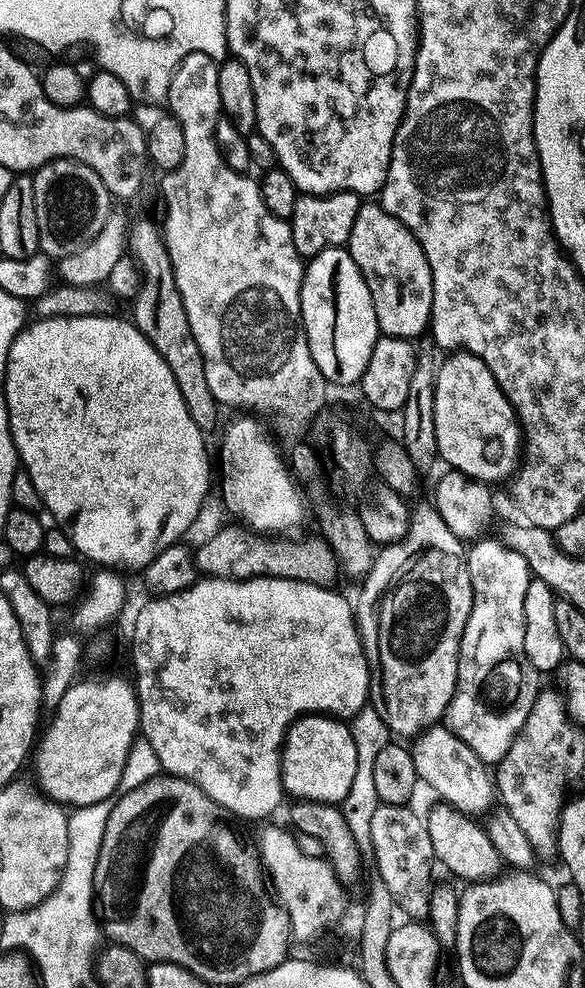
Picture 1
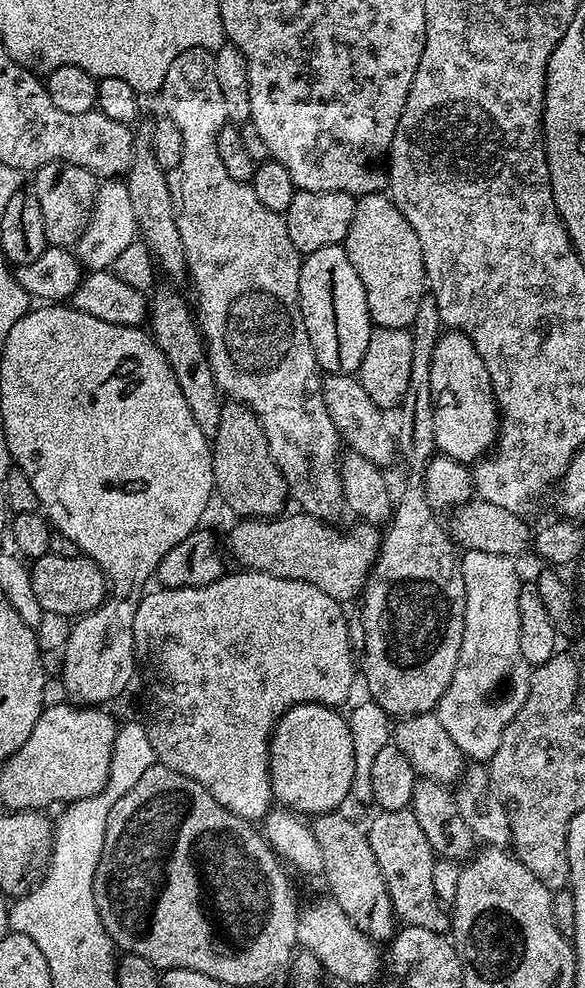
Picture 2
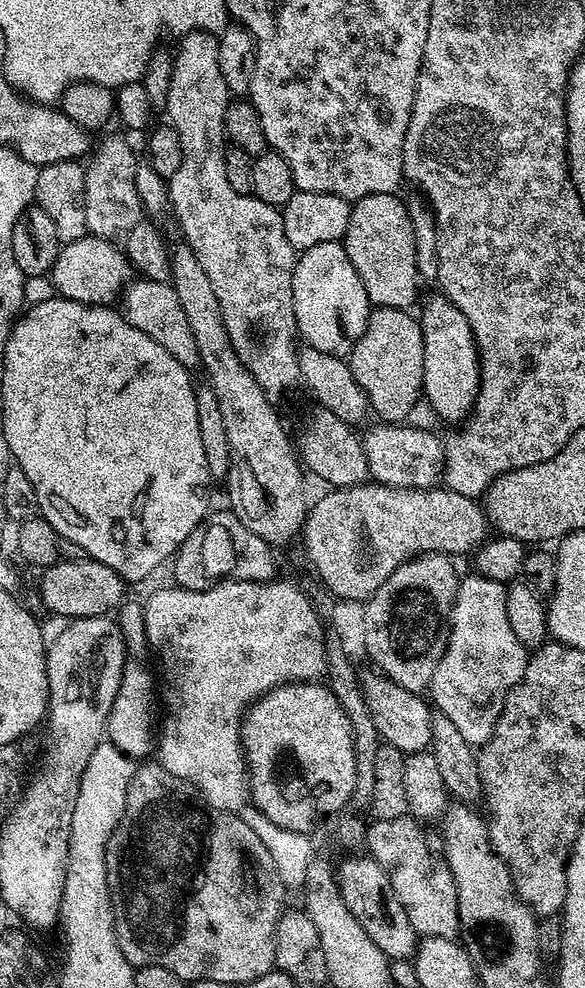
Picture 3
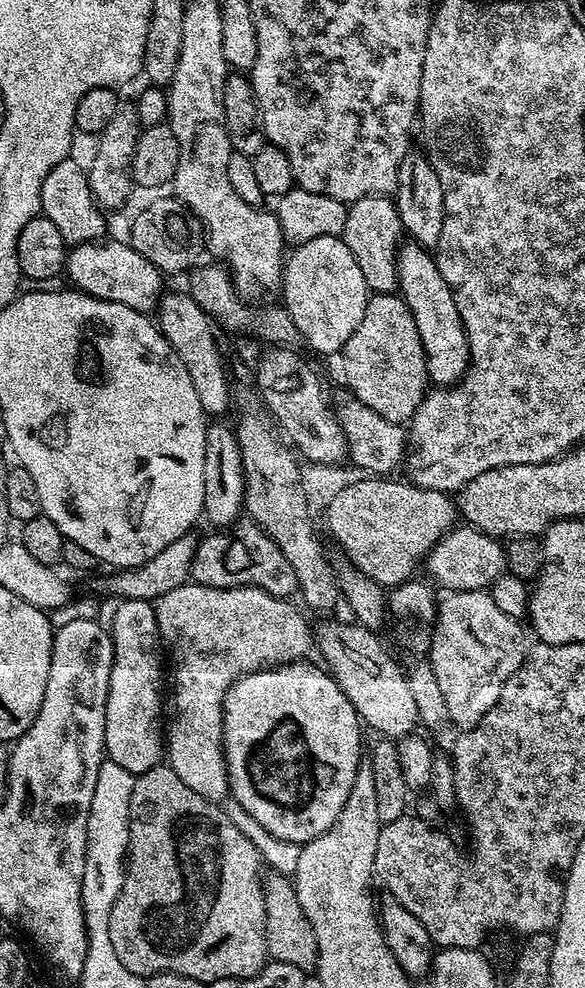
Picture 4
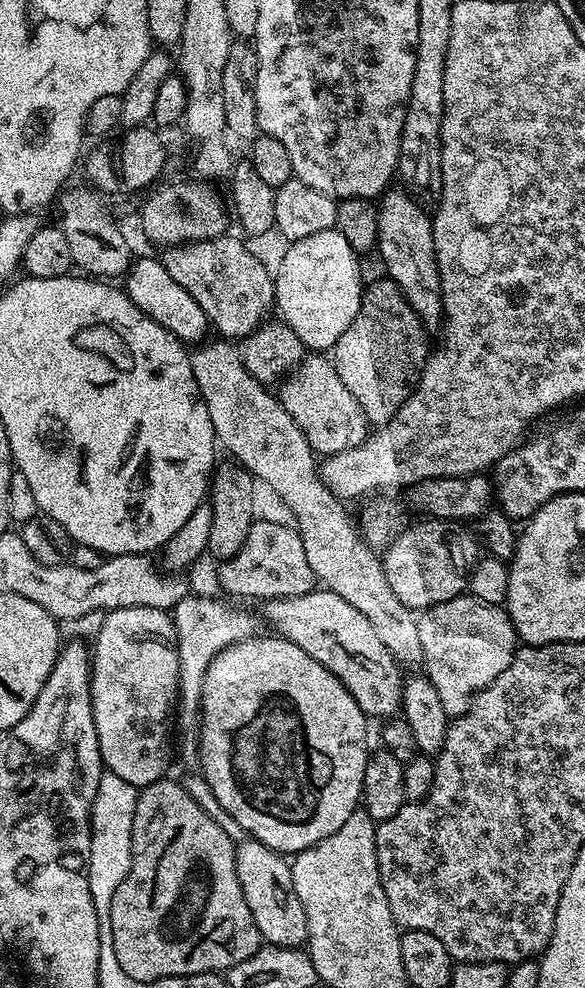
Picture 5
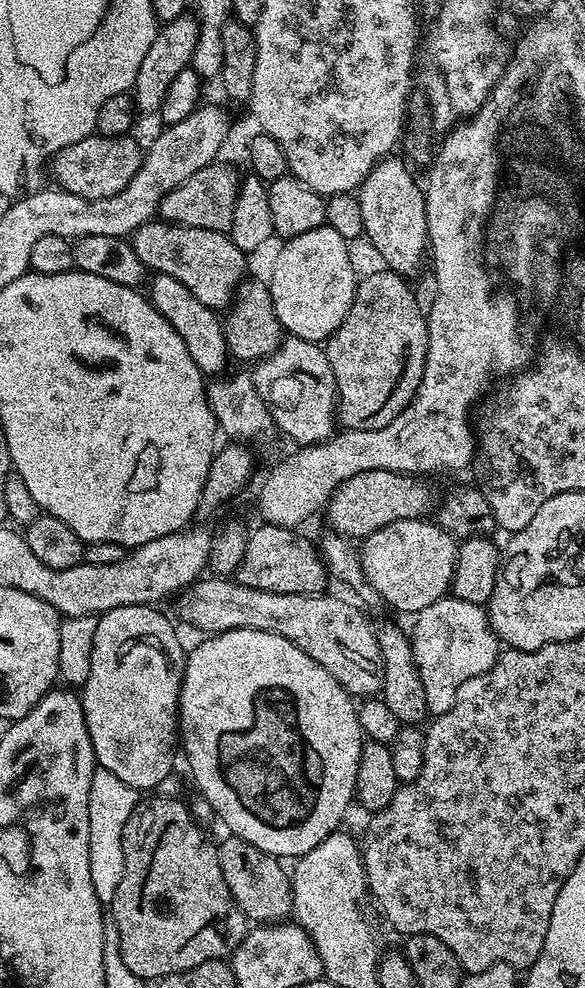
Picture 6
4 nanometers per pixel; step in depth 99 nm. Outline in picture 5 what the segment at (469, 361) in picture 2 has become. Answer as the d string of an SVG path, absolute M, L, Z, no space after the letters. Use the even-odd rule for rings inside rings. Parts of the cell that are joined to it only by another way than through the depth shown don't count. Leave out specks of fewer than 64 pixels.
M388 190L379 197L376 209L376 248L384 259L387 279L400 288L400 293L424 323L425 329L439 329L444 318L444 303L440 297L440 271L436 265L432 216L424 213L407 191Z

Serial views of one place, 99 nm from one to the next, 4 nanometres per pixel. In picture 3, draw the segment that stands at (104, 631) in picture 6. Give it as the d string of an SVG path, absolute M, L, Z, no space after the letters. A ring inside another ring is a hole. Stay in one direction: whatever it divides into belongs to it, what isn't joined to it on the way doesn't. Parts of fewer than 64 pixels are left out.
M121 603L118 609L118 623L124 634L126 655L122 670L122 682L118 682L118 694L114 694L114 706L108 715L106 736L111 743L124 749L133 757L148 758L151 757L148 755L151 752L153 755L154 752L154 729L158 724L158 684L154 679L153 669L152 672L148 669L150 649L146 638L146 618L144 617L143 603L128 603Z

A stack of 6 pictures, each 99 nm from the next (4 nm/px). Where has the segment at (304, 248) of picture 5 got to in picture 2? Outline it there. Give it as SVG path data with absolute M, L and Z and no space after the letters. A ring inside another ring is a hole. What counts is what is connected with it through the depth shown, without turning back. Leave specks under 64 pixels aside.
M341 245L314 250L301 259L298 294L306 334L321 369L328 374L359 373L374 325L368 313L362 278L350 266L350 258Z

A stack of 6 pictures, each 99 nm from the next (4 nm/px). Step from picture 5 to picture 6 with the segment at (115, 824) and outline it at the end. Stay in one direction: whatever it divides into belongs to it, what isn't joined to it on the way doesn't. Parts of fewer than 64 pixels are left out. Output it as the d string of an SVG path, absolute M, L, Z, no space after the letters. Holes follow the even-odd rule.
M97 767L90 782L89 807L90 821L90 878L94 882L94 894L98 894L101 903L108 904L118 890L118 882L124 877L124 859L122 858L122 830L124 820L136 809L138 803L137 789L130 787L122 778L110 774L110 770ZM111 814L113 814L112 817ZM109 818L108 824L104 819Z

